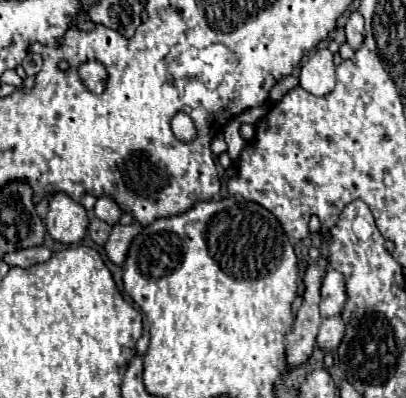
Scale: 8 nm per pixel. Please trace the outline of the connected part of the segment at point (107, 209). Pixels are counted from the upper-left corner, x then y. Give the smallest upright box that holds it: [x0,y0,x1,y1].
[94,198,122,224]

